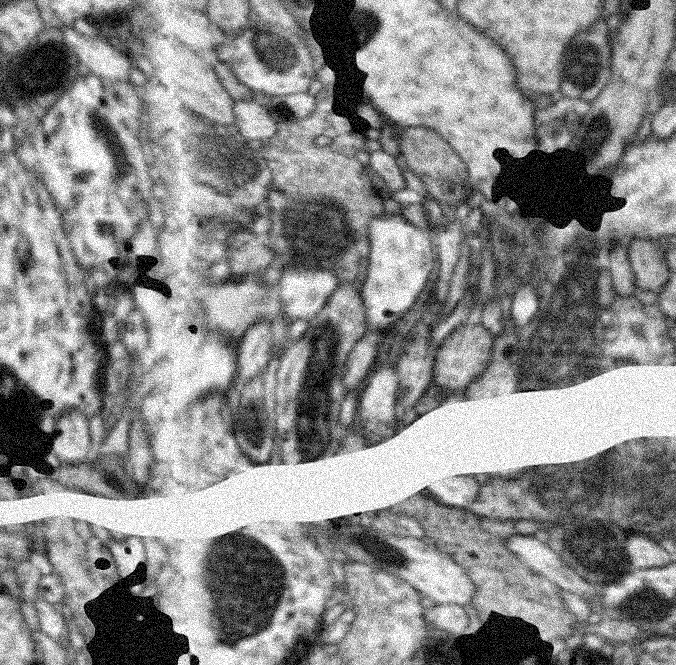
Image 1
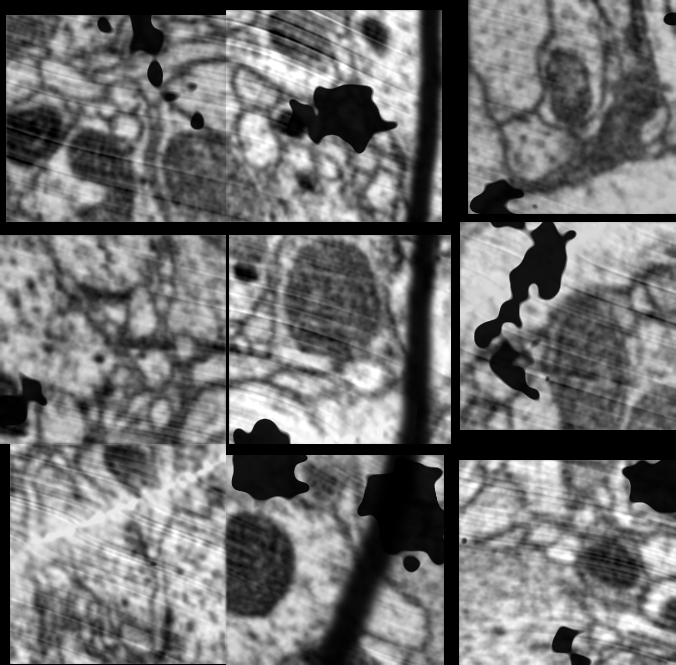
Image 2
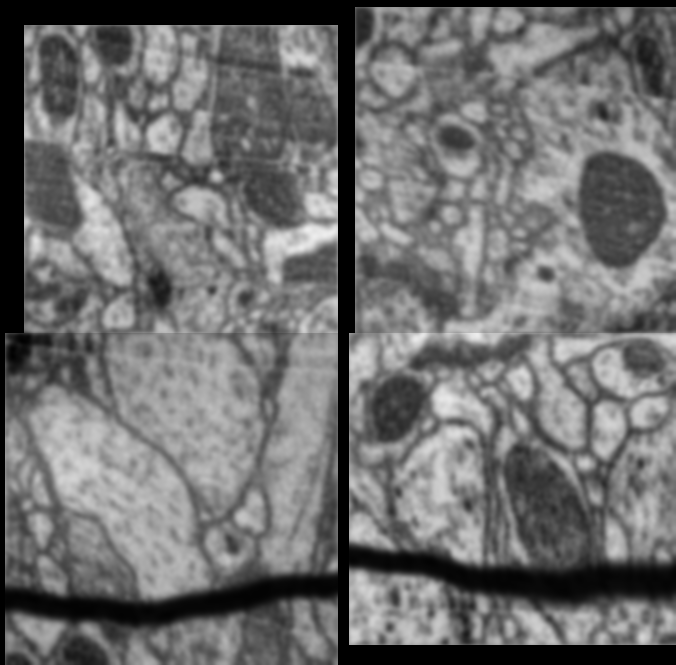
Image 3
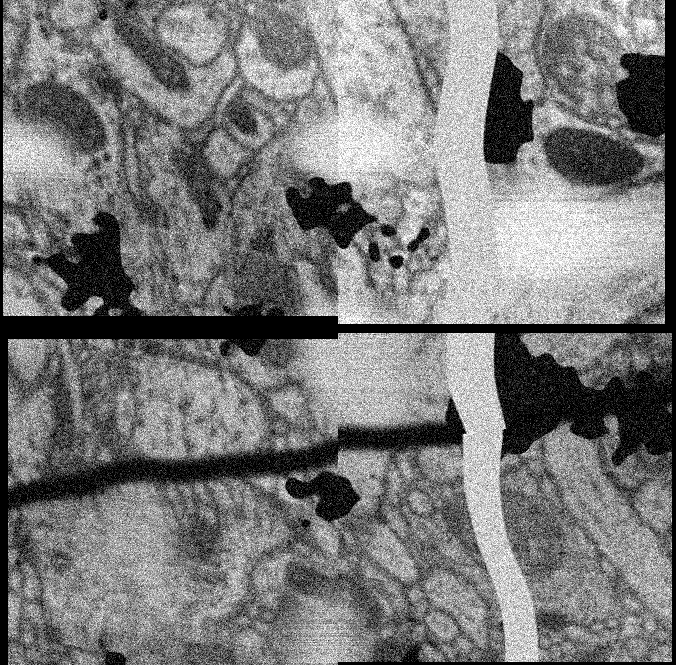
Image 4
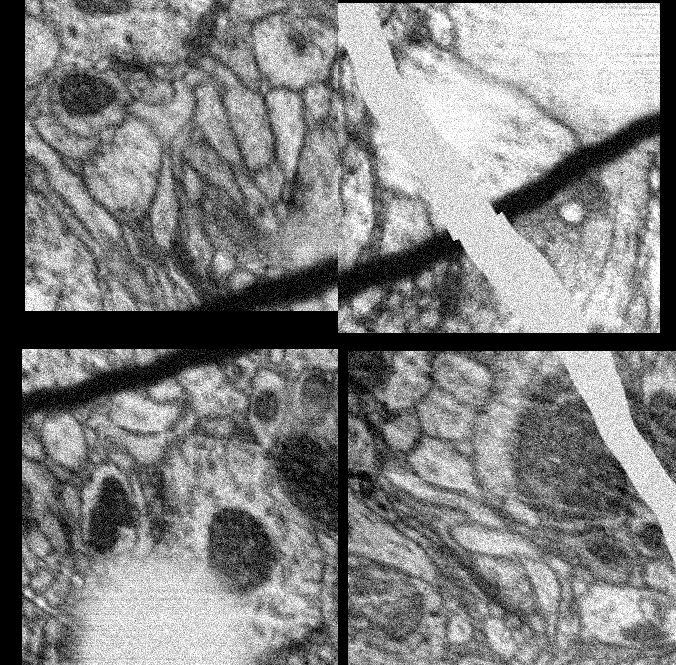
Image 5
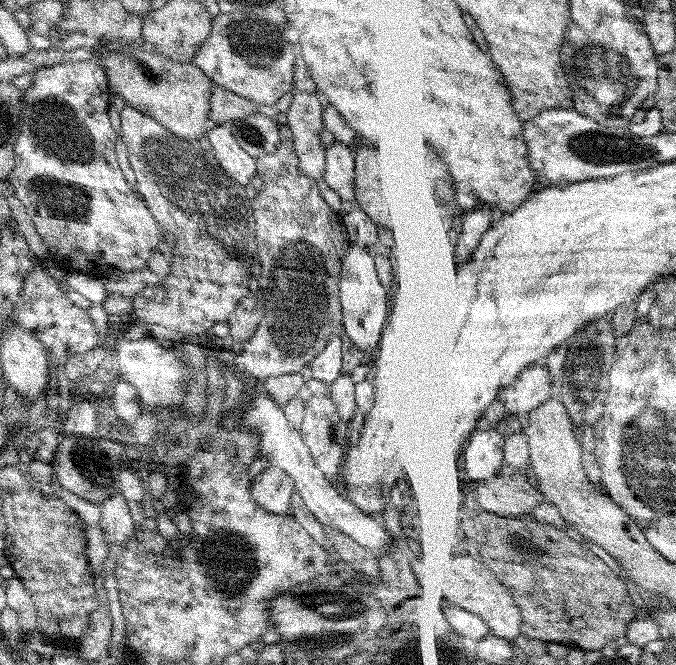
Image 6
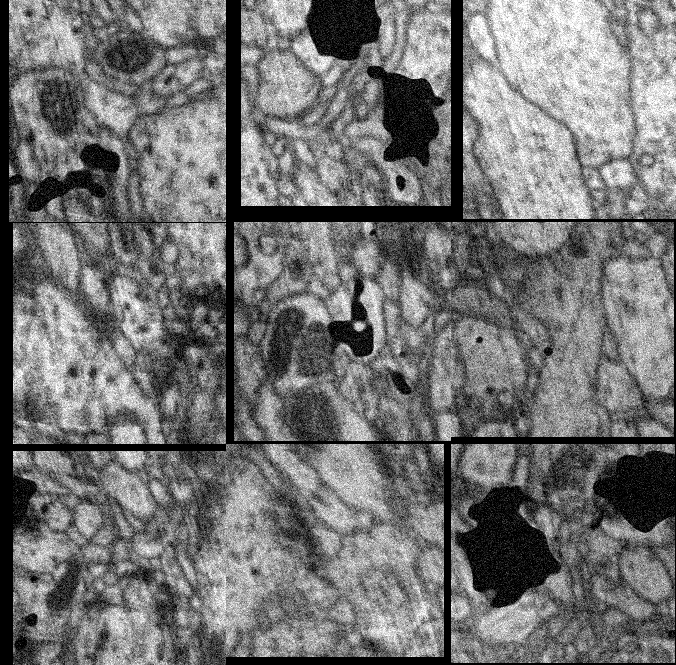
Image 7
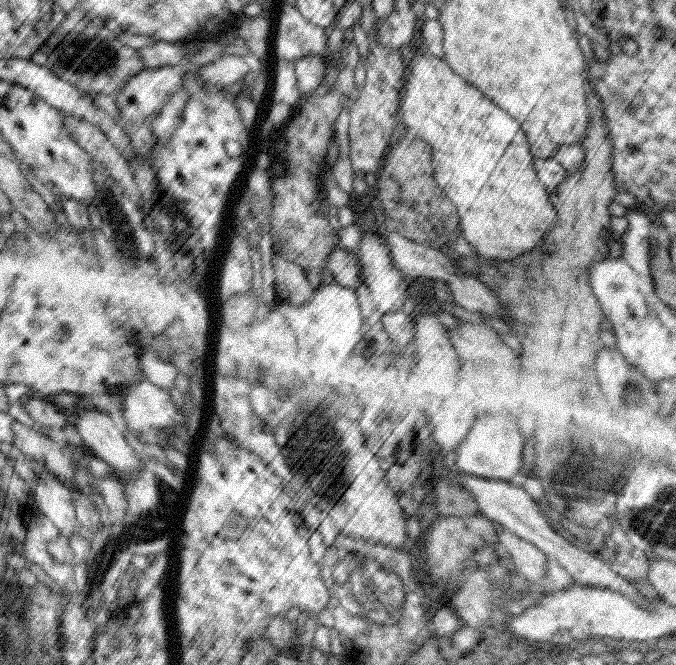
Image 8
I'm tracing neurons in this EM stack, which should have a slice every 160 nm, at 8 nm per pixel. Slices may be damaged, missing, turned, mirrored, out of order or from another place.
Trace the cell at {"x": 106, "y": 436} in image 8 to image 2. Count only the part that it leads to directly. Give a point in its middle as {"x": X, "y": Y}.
{"x": 64, "y": 429}

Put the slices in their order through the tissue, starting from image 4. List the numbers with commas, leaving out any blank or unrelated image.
4, 6, 2, 1, 3, 5, 8, 7

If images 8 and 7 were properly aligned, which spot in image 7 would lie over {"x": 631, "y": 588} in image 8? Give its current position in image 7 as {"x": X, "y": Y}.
{"x": 602, "y": 572}

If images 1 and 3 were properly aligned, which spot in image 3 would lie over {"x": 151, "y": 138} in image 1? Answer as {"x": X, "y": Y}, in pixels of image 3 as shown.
{"x": 490, "y": 469}

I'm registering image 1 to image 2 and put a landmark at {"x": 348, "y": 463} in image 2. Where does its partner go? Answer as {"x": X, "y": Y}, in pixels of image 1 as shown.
{"x": 267, "y": 430}

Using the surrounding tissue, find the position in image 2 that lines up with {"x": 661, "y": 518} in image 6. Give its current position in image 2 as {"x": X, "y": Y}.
{"x": 656, "y": 533}

